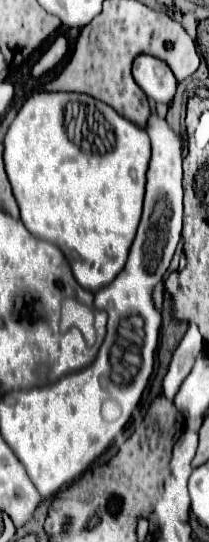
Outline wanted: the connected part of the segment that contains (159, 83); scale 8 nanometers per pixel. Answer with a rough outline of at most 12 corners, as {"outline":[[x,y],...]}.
{"outline":[[139,55],[133,77],[151,101],[171,103],[177,79],[167,63]]}

